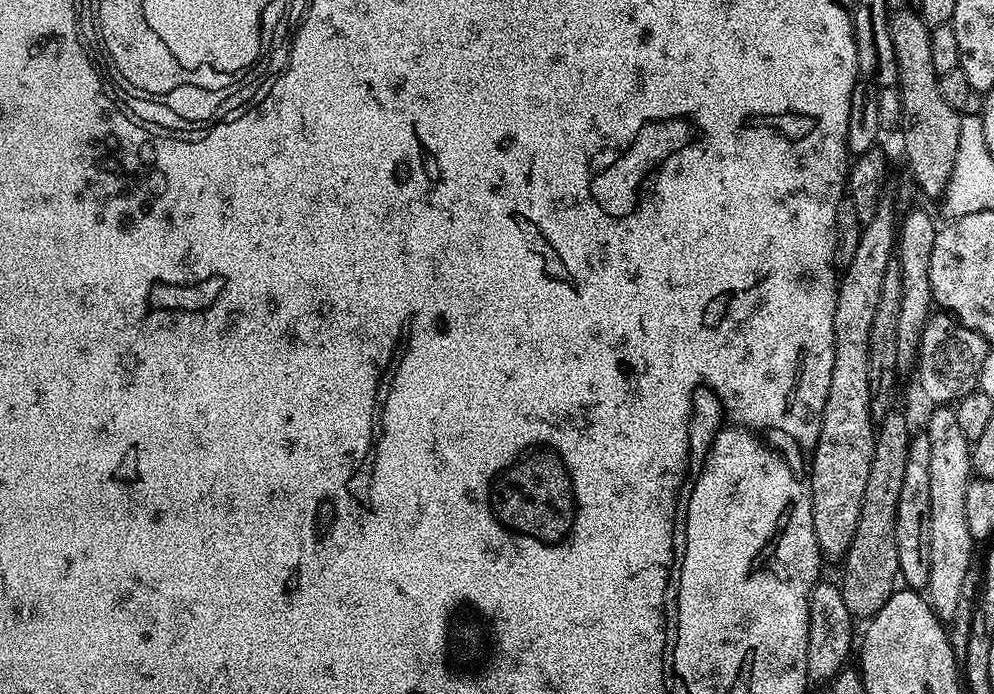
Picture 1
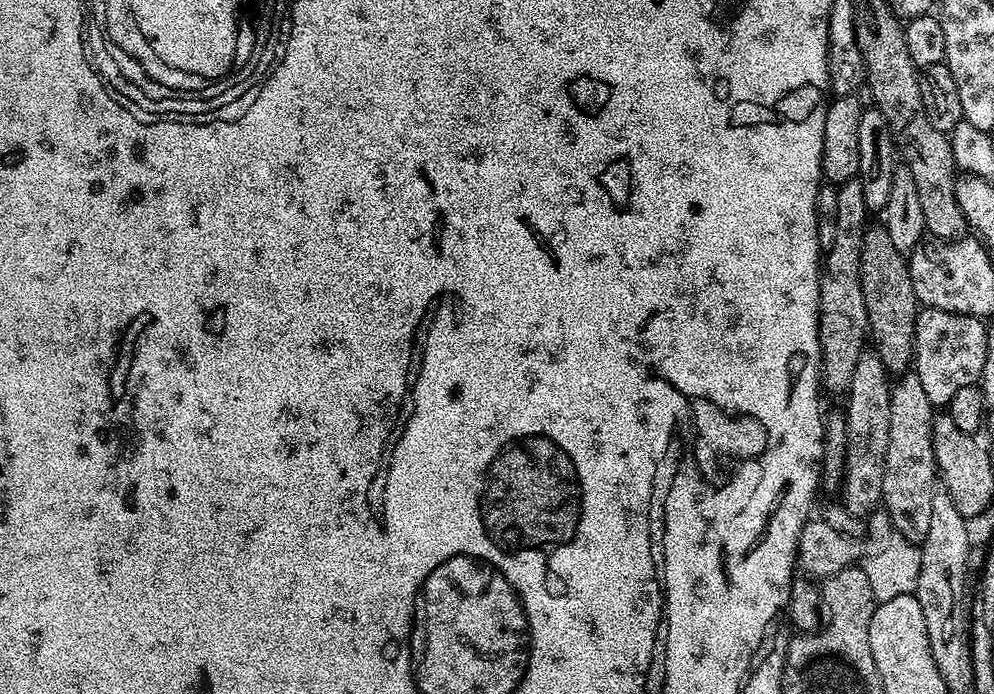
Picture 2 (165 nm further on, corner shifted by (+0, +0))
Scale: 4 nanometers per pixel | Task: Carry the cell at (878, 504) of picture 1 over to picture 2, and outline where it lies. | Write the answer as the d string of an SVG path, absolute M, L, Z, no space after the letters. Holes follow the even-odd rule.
M874 224L864 231L860 281L874 351L886 366L889 375L903 375L915 359L920 303L914 294L907 257L894 245L883 225Z

